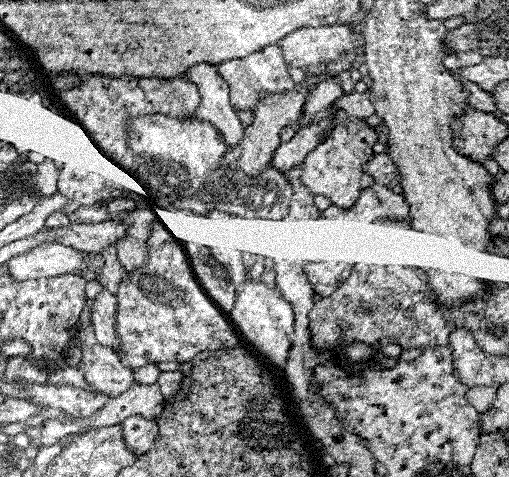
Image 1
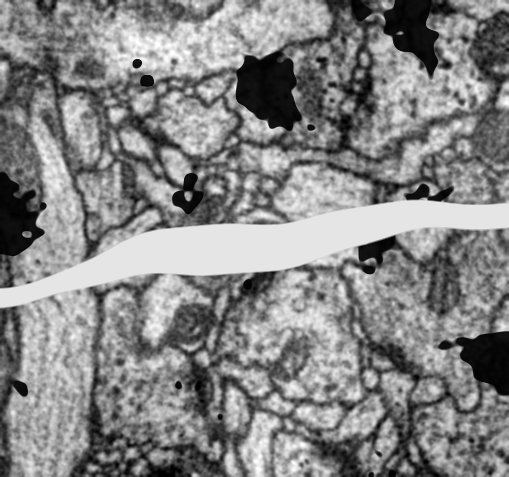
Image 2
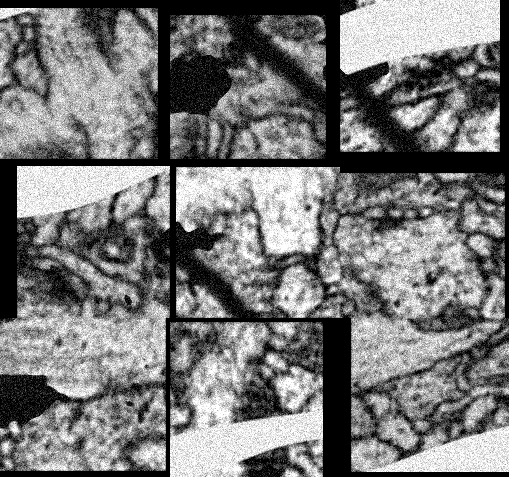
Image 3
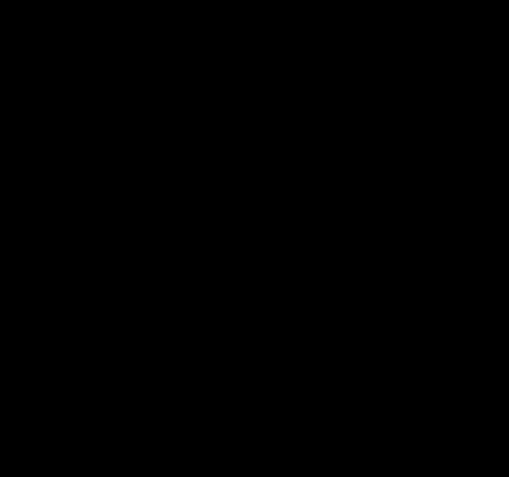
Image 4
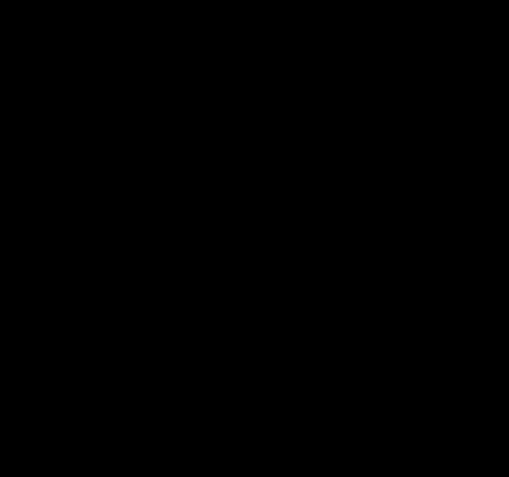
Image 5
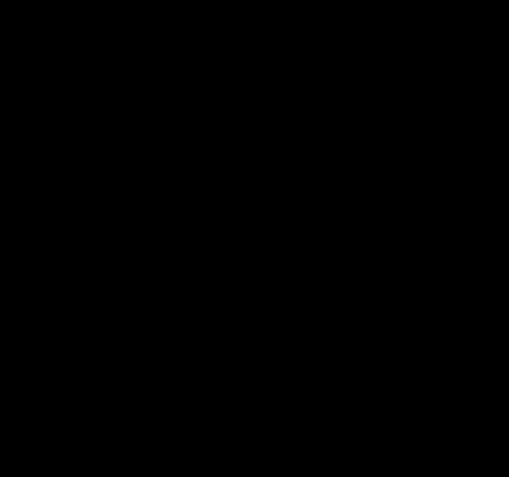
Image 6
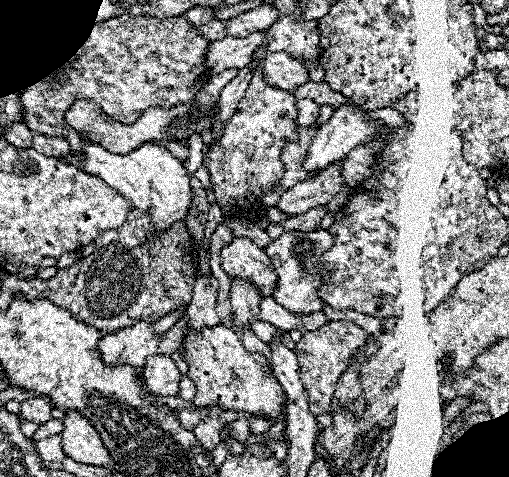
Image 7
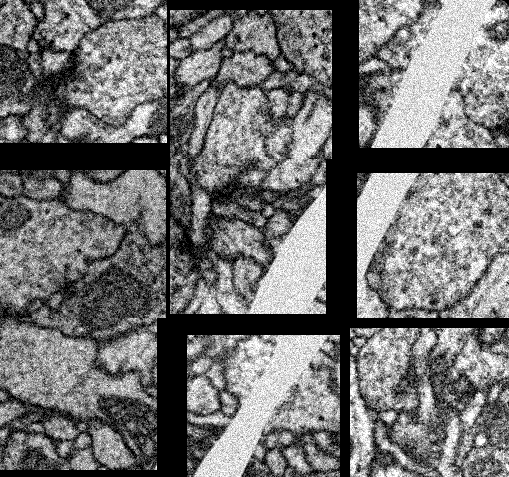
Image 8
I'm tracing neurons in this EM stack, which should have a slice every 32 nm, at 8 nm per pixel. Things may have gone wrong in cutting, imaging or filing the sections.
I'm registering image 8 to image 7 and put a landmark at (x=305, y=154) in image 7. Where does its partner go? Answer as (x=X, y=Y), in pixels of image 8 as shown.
(x=291, y=143)

